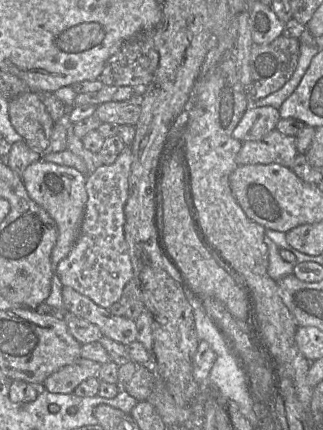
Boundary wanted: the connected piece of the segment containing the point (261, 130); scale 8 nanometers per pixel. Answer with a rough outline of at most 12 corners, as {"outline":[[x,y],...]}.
{"outline":[[251,103],[232,132],[258,141],[276,129],[280,111]]}

